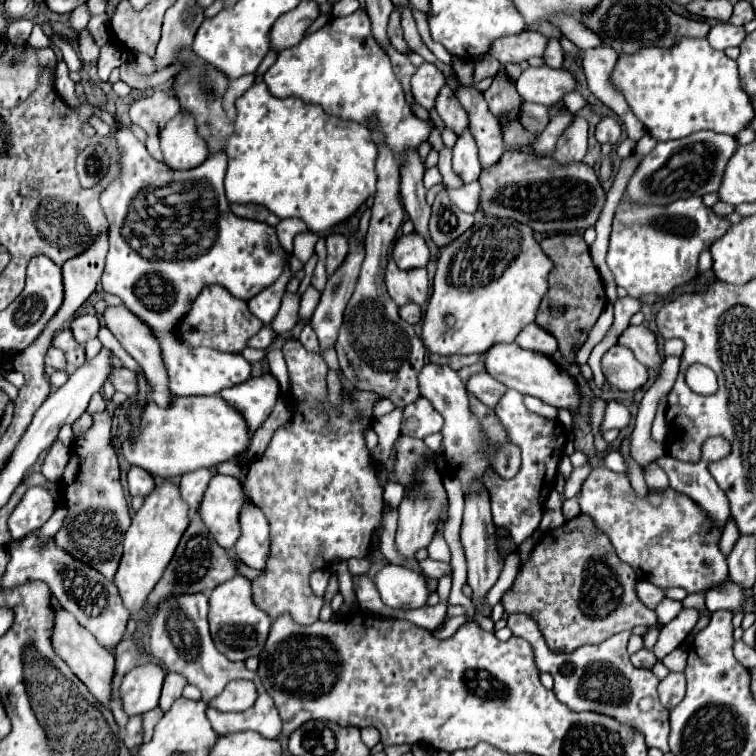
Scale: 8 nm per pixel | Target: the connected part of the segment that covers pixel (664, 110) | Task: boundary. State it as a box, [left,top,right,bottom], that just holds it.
[610,37,754,141]

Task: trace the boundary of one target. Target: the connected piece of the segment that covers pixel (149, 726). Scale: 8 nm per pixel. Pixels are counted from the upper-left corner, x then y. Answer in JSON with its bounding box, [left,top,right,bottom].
[142,707,164,743]

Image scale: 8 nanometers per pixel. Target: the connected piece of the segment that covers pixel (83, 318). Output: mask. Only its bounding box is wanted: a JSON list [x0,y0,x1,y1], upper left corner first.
[70,315,100,343]

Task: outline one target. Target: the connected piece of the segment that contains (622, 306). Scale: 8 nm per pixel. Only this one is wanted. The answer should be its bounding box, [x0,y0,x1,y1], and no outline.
[588,297,640,389]

